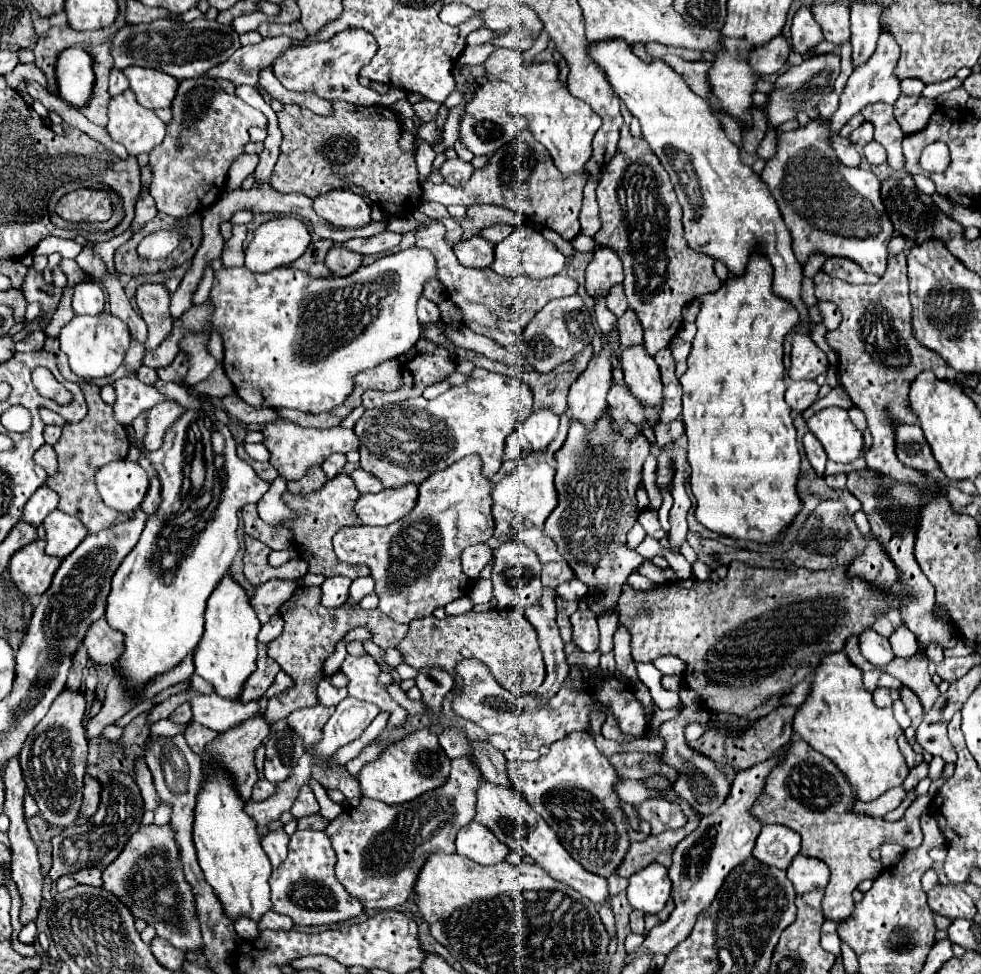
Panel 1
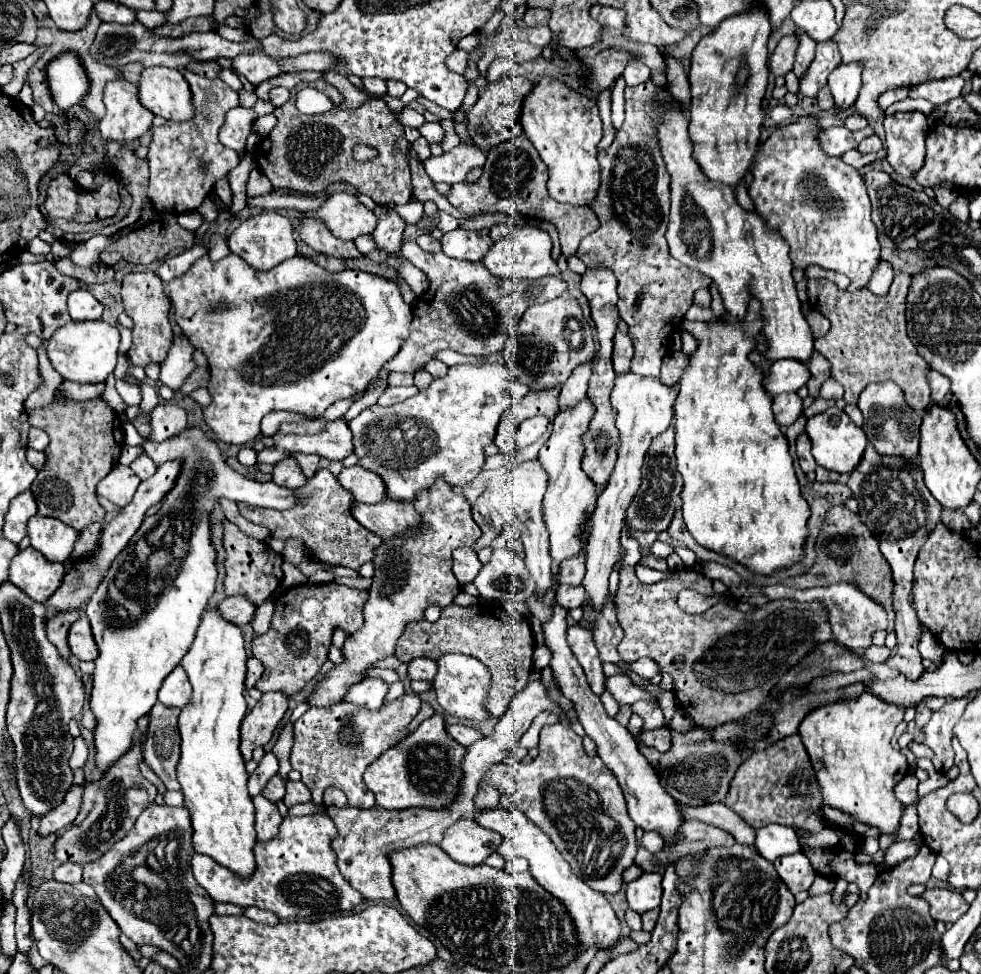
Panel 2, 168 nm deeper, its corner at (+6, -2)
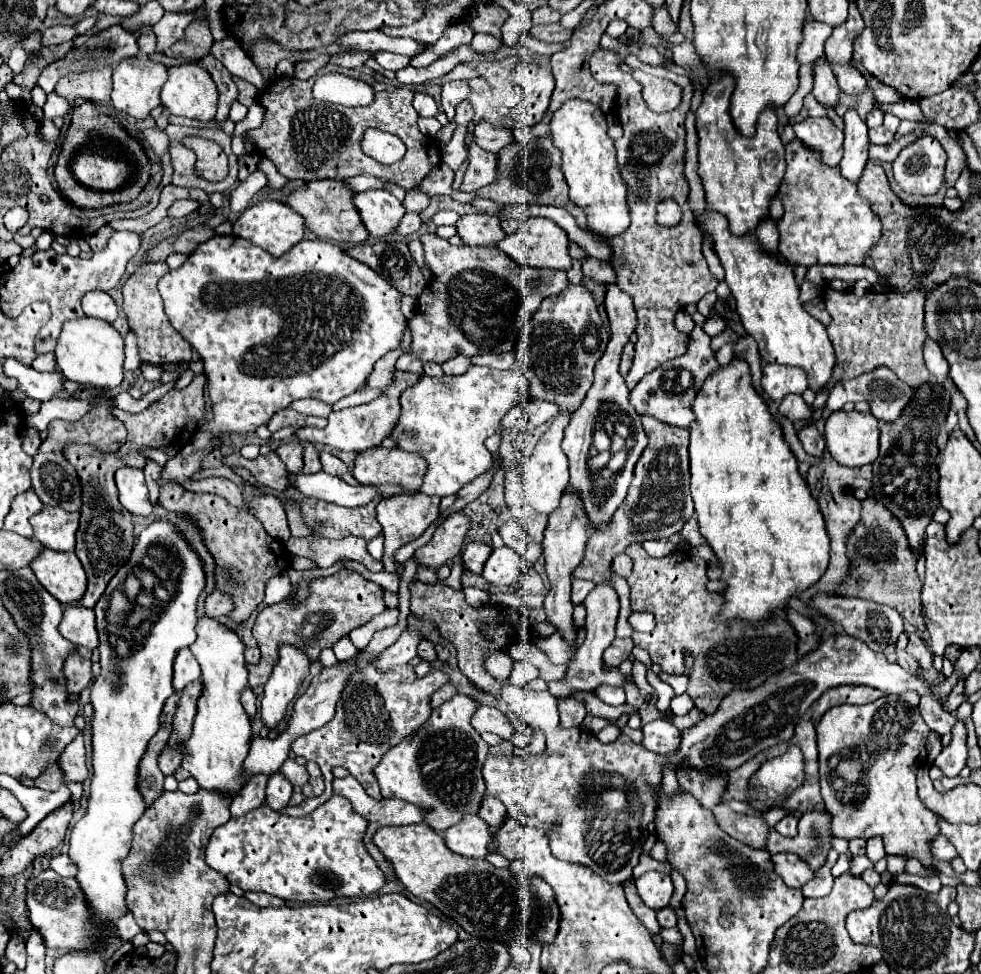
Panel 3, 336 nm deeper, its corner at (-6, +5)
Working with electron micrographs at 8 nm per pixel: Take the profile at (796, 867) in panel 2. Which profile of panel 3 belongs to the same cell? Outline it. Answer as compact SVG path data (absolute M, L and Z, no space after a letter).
M776 853L772 855L772 863L776 873L788 887L800 889L806 881L814 877L814 871L808 867L808 863L804 863L798 855L792 853Z

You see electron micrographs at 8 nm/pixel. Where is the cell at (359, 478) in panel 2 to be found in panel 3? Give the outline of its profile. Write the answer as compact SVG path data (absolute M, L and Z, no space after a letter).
M372 447L358 453L354 461L352 475L358 483L364 485L386 485L400 483L410 493L416 493L422 485L422 477L426 473L426 461L402 449L384 449Z

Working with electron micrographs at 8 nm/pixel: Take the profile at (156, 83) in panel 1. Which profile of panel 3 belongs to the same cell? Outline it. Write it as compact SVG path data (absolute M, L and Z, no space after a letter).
M186 63L168 69L168 81L162 87L162 103L172 115L198 121L212 121L218 105L218 89L204 65Z

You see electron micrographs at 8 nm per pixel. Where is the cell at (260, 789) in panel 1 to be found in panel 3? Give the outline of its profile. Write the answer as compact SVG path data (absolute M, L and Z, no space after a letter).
M288 759L280 769L294 787L302 787L308 781L308 771L304 765L298 765L294 759Z

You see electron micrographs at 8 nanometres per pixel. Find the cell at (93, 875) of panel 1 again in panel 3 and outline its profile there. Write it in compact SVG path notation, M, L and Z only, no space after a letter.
M66 853L56 855L56 857L50 861L50 869L56 871L58 875L62 875L62 877L74 877L76 871L78 871L76 865L70 861L70 857L68 857Z

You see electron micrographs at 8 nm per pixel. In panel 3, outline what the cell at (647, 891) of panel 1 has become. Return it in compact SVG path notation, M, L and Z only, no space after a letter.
M646 871L644 875L640 875L636 879L636 887L642 901L654 911L664 909L670 903L670 897L674 891L670 875L658 873L658 871Z

